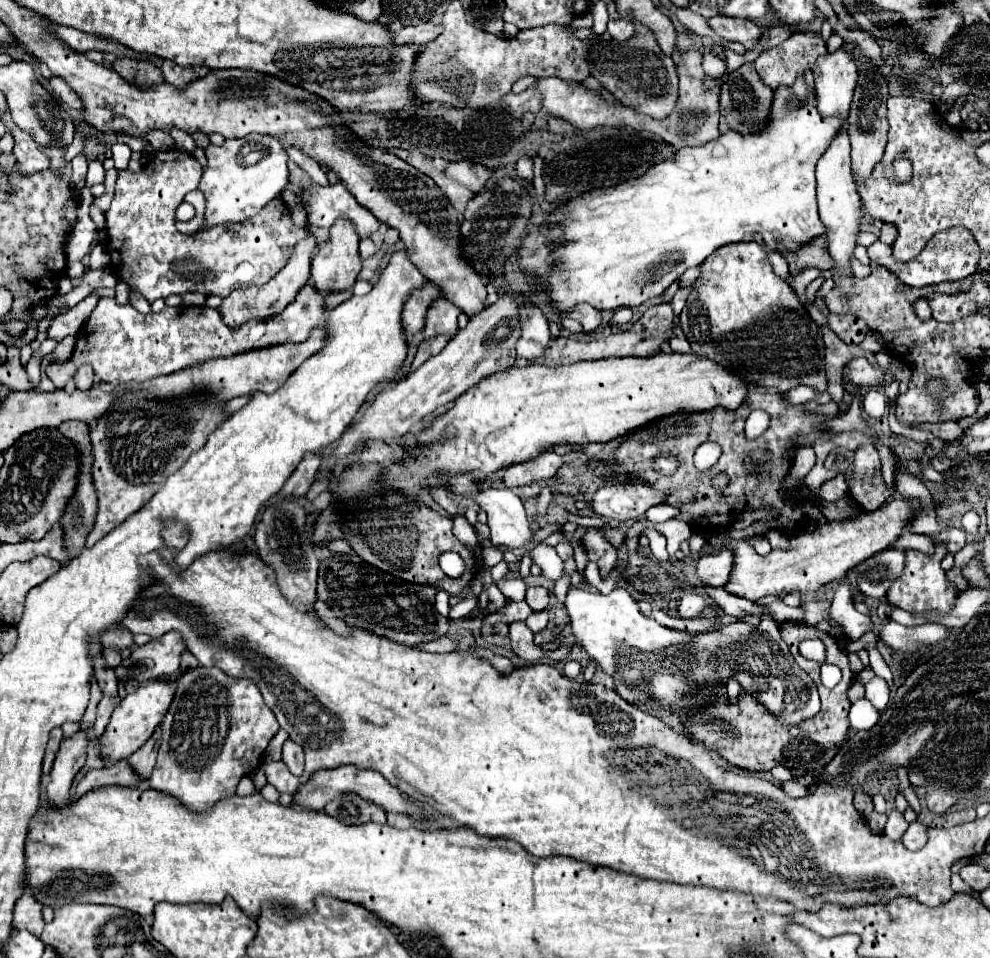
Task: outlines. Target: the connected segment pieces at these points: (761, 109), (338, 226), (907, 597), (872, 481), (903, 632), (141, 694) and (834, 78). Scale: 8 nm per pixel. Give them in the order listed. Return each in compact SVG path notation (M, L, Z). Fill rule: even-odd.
M752 62L742 64L738 70L730 72L726 76L726 82L722 84L722 94L720 94L720 104L722 104L720 132L738 130L742 134L750 134L762 130L766 126L766 116L772 106L772 94L774 94L772 88L760 80Z
M338 220L330 228L330 238L326 240L324 246L318 248L314 260L312 260L312 272L310 272L310 286L314 286L316 292L340 292L340 290L350 290L354 282L358 280L358 274L362 270L362 262L358 256L358 234L348 220Z
M936 544L936 554L934 556L926 556L918 550L906 550L906 568L904 568L904 574L890 586L886 598L890 604L902 608L902 610L908 610L912 614L926 614L926 612L948 612L956 598L958 598L958 592L948 584L946 580L946 572L942 570L940 566L940 560L946 556L946 548L942 544Z
M874 446L858 448L852 464L840 464L838 472L844 474L850 488L850 496L868 512L880 508L896 492L896 488L888 486L882 478L880 454Z
M888 620L888 622L884 622L878 636L890 648L912 654L912 652L922 652L922 648L928 648L928 646L944 640L946 630L948 628L944 628L940 624L924 624L924 626L916 626L916 628L906 628L902 624Z
M150 680L150 682L142 684L136 692L128 694L120 702L120 706L114 710L104 734L98 738L98 746L100 746L102 758L118 762L118 760L124 760L130 754L134 754L142 744L146 744L146 740L152 736L152 732L162 722L164 714L168 712L168 706L172 702L174 690L176 690L176 680L170 680L170 682Z
M840 46L836 52L820 56L818 64L814 64L814 82L822 116L848 116L856 78L858 66L850 48Z

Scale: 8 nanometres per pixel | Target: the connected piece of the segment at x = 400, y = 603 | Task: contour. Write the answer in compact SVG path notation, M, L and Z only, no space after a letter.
M356 552L330 554L318 568L318 598L332 606L338 618L350 626L366 628L406 646L432 642L448 634L448 618L436 612L434 596L434 586L398 580L396 576L366 564Z

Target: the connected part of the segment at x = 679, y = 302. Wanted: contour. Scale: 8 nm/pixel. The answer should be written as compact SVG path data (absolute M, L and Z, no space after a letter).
M680 288L680 290L674 294L674 298L672 298L672 310L674 310L674 316L678 316L678 314L682 312L682 308L684 308L684 304L686 304L686 298L688 298L690 292L692 292L690 288Z

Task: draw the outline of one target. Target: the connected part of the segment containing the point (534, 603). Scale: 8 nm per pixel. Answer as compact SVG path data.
M542 586L536 588L528 588L526 592L526 602L532 610L544 610L550 604L550 592Z

